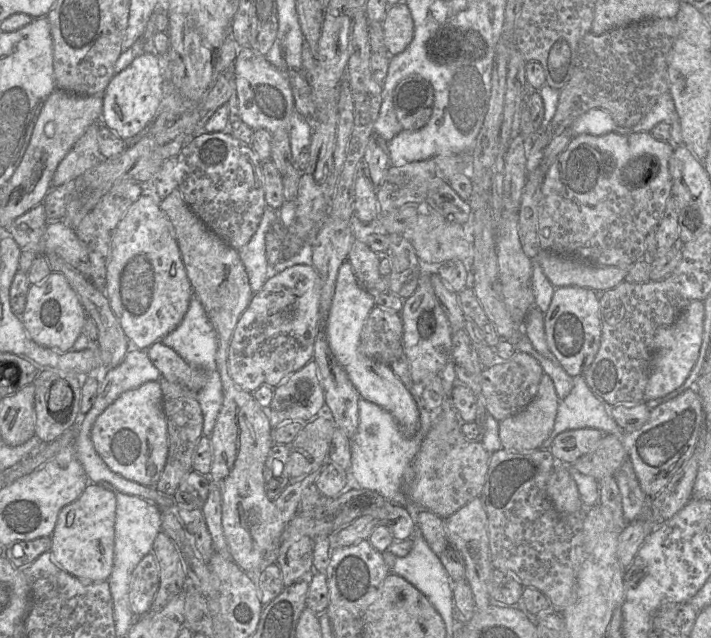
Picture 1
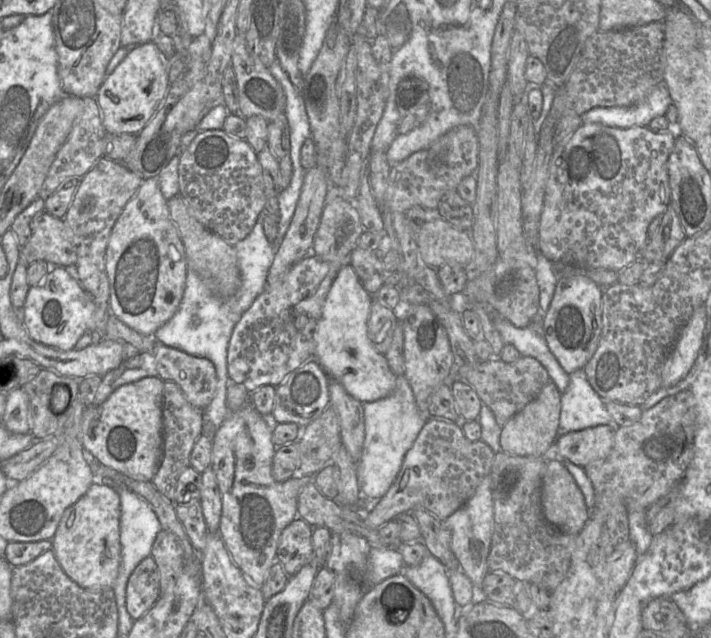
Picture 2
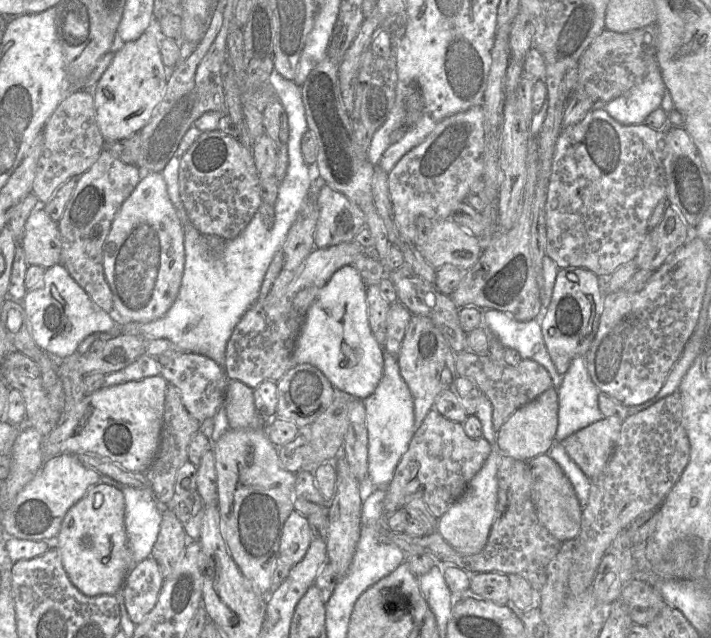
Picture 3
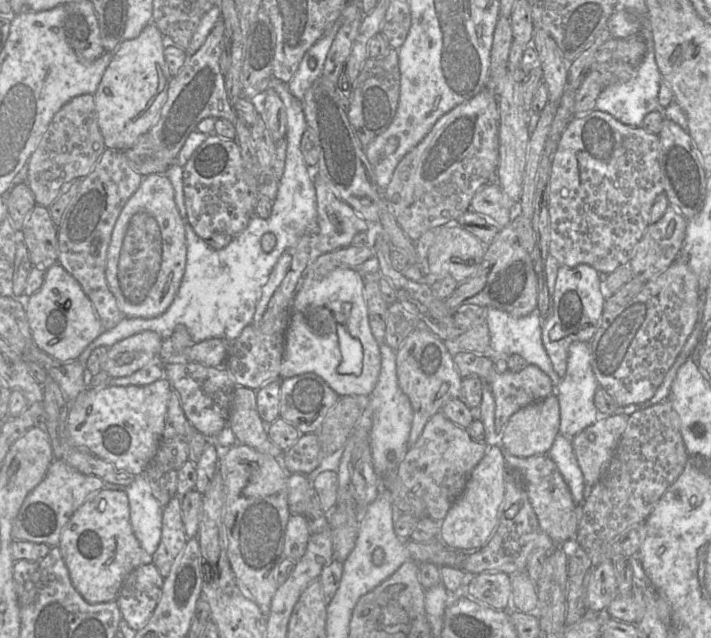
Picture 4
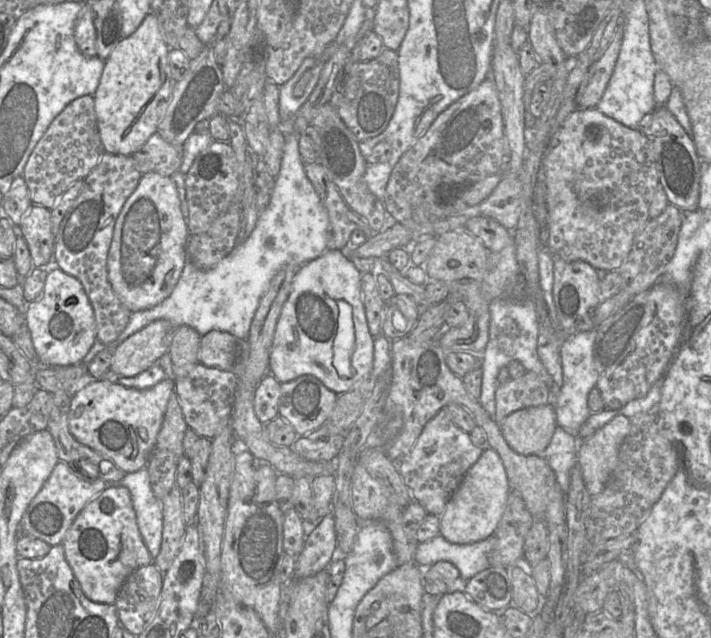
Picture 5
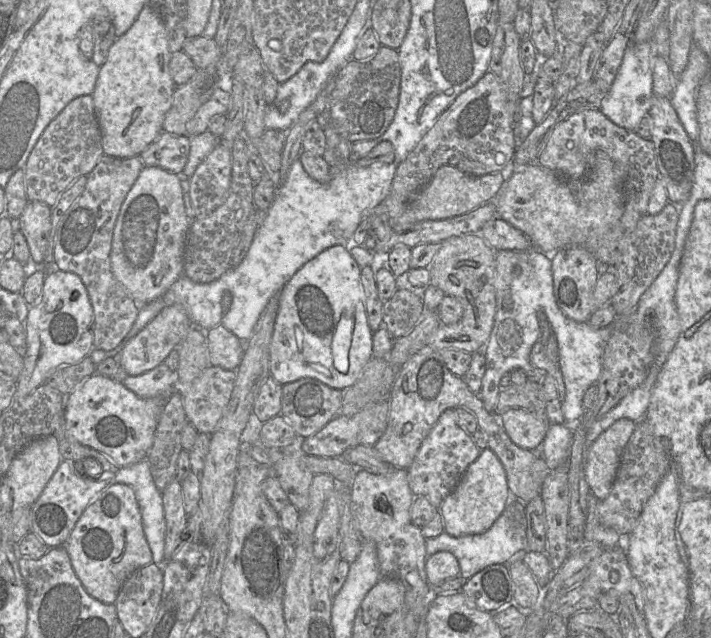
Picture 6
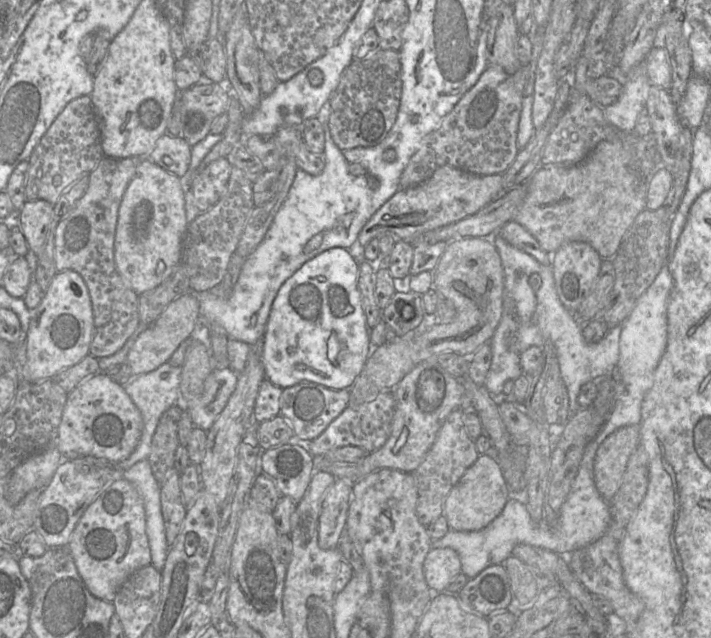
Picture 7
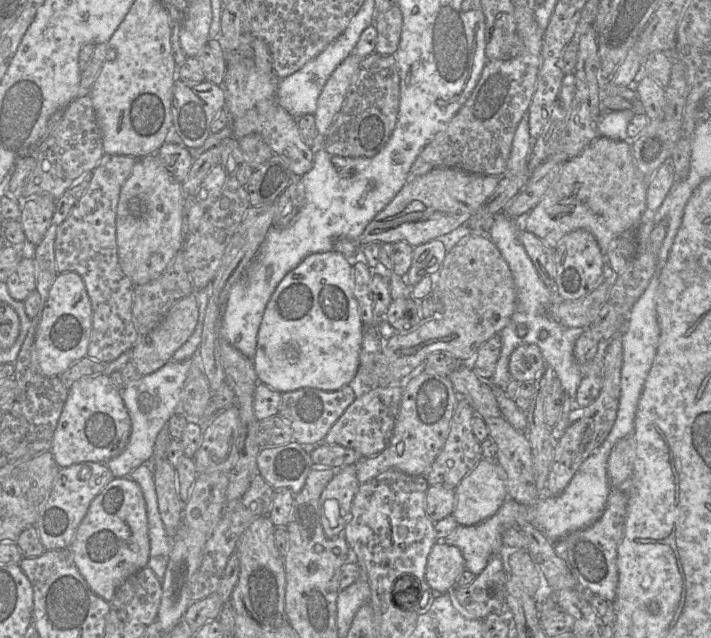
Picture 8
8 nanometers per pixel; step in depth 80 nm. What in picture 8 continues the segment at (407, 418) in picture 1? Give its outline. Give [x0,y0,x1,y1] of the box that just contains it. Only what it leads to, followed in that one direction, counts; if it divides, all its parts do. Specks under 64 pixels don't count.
[253,250,365,394]

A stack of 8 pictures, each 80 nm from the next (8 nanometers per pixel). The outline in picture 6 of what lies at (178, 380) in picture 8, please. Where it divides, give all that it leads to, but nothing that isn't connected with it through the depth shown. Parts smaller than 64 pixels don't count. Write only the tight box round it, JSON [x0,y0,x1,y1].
[122,363,177,399]

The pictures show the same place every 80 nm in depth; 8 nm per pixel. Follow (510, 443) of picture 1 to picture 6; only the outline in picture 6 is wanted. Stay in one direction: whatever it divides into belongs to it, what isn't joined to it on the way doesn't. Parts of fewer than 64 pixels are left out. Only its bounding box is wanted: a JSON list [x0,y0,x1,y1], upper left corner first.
[499,409,550,450]

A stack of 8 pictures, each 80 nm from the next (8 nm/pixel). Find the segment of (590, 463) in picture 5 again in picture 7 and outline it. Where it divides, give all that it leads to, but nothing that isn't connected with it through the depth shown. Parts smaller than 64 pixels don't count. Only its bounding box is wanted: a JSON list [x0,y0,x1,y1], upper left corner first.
[594,425,640,502]

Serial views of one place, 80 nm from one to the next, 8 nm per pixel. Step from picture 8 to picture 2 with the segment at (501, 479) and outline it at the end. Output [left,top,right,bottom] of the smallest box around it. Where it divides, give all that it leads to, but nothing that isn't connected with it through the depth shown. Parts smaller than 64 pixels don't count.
[443,475,494,591]

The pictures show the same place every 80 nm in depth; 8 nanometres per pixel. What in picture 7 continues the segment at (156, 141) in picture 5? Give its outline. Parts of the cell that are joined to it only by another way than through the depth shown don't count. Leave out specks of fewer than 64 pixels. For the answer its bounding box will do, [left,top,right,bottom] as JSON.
[148,133,191,178]

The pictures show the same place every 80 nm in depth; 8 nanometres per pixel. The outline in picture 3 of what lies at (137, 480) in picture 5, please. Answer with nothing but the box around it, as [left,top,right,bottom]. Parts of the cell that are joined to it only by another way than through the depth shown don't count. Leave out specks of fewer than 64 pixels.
[121,486,162,564]

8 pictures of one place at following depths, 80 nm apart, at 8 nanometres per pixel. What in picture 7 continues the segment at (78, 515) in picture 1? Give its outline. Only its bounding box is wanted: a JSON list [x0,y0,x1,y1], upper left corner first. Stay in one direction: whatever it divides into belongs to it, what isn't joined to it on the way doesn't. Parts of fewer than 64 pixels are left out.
[68,478,151,602]

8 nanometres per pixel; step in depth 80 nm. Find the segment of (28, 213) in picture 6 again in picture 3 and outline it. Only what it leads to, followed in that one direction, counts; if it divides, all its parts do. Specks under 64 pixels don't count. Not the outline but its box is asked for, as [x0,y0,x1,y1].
[20,205,62,269]

